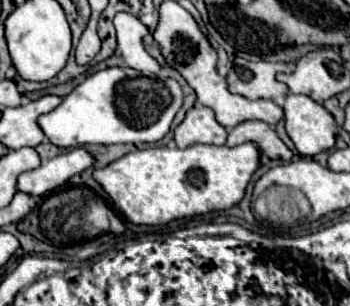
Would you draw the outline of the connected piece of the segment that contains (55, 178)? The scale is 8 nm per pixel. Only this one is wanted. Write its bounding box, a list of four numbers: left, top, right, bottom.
[17,147,93,197]

